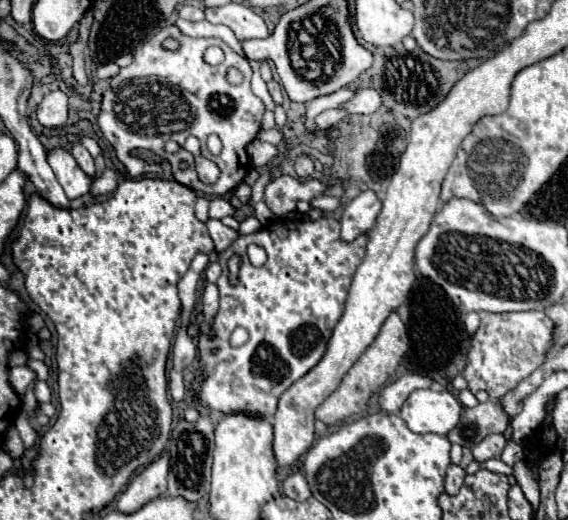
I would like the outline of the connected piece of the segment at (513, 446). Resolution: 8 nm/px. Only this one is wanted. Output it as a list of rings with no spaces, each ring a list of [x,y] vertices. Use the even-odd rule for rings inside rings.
[[[508,440],[507,444],[501,454],[501,460],[508,465],[513,466],[518,461],[524,459],[524,448],[523,446],[515,443],[512,440]]]

